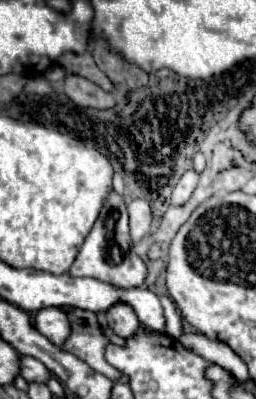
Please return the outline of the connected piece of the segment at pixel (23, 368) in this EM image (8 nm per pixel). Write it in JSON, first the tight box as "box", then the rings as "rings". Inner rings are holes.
{"box":[20,354,50,382],"rings":[[[20,354],[20,374],[28,382],[46,382],[50,378],[48,368],[40,360],[32,356],[22,356],[22,354]]]}

